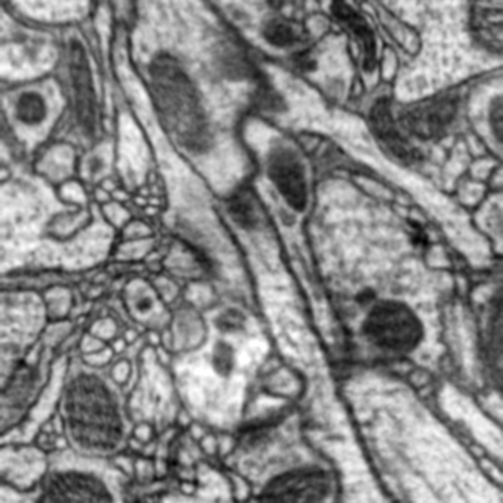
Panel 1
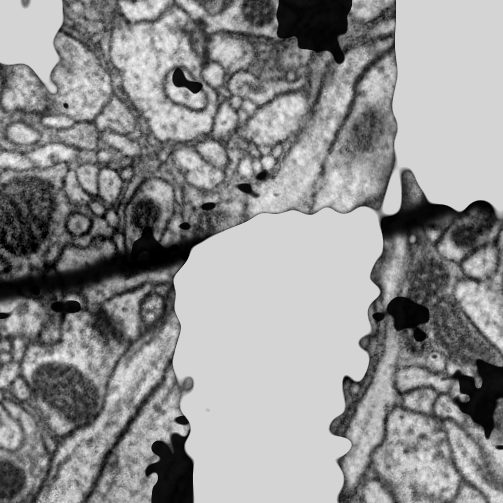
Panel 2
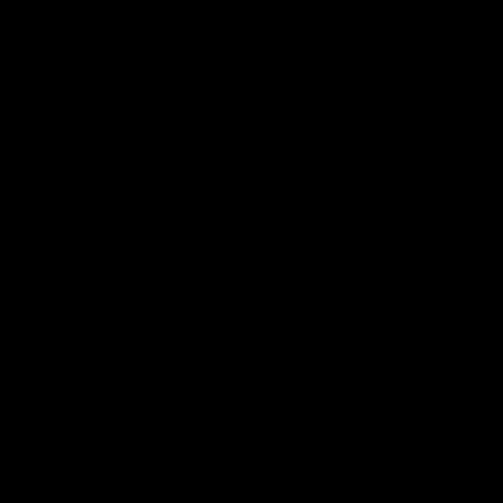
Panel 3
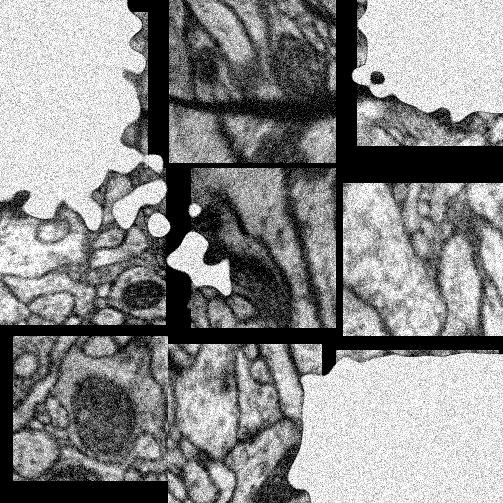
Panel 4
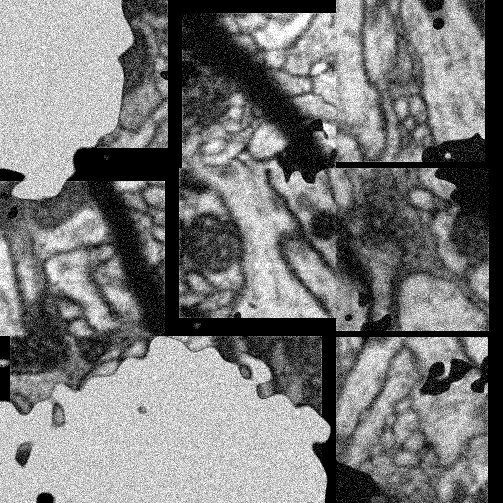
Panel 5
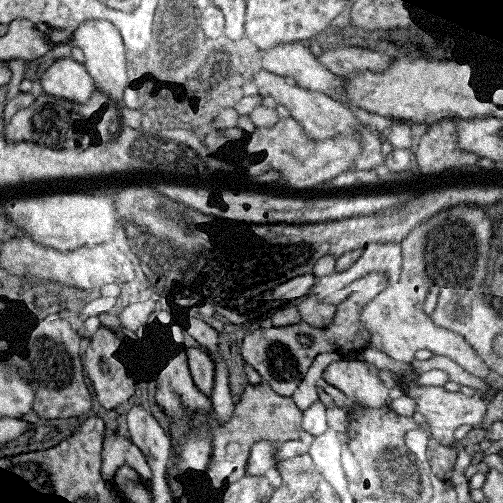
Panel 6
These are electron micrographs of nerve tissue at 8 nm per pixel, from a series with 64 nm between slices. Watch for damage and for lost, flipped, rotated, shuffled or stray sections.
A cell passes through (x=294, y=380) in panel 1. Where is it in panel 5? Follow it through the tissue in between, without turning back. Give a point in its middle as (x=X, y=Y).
(x=69, y=312)

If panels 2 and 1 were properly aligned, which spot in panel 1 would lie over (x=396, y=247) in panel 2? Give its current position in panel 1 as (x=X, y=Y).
(x=349, y=132)

